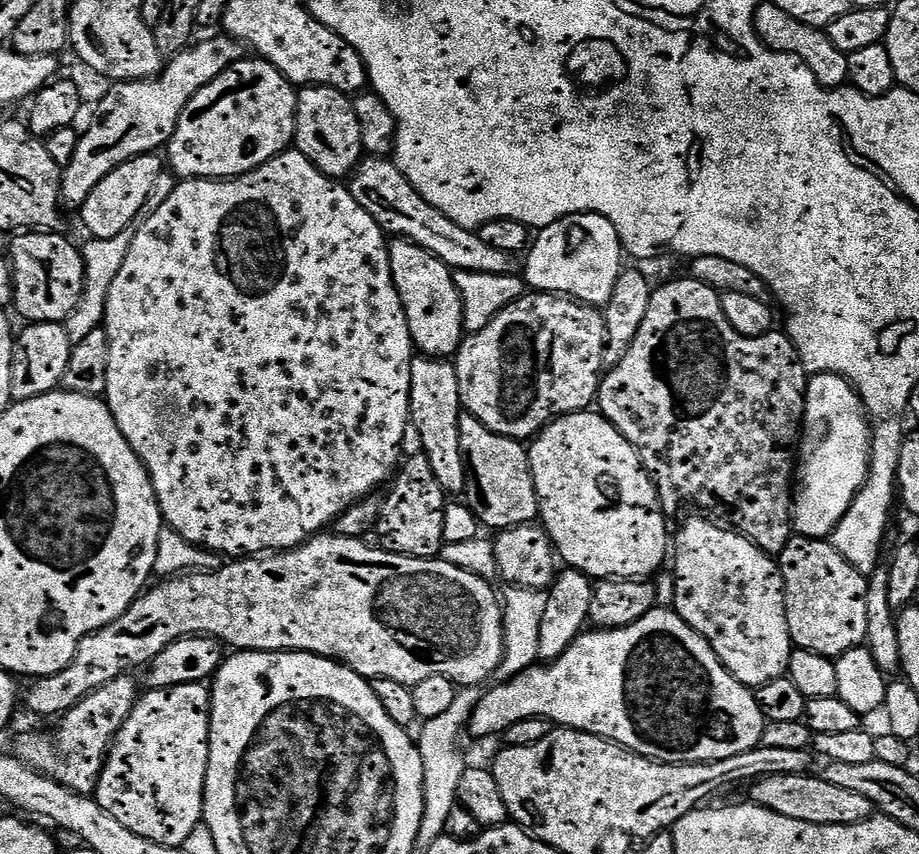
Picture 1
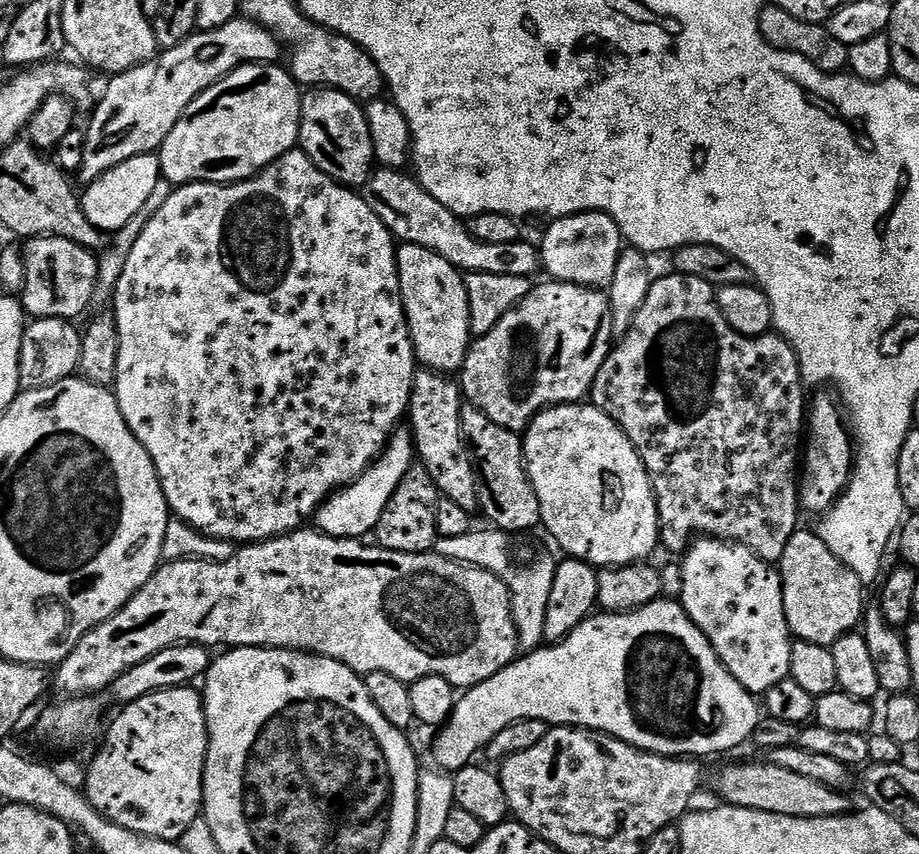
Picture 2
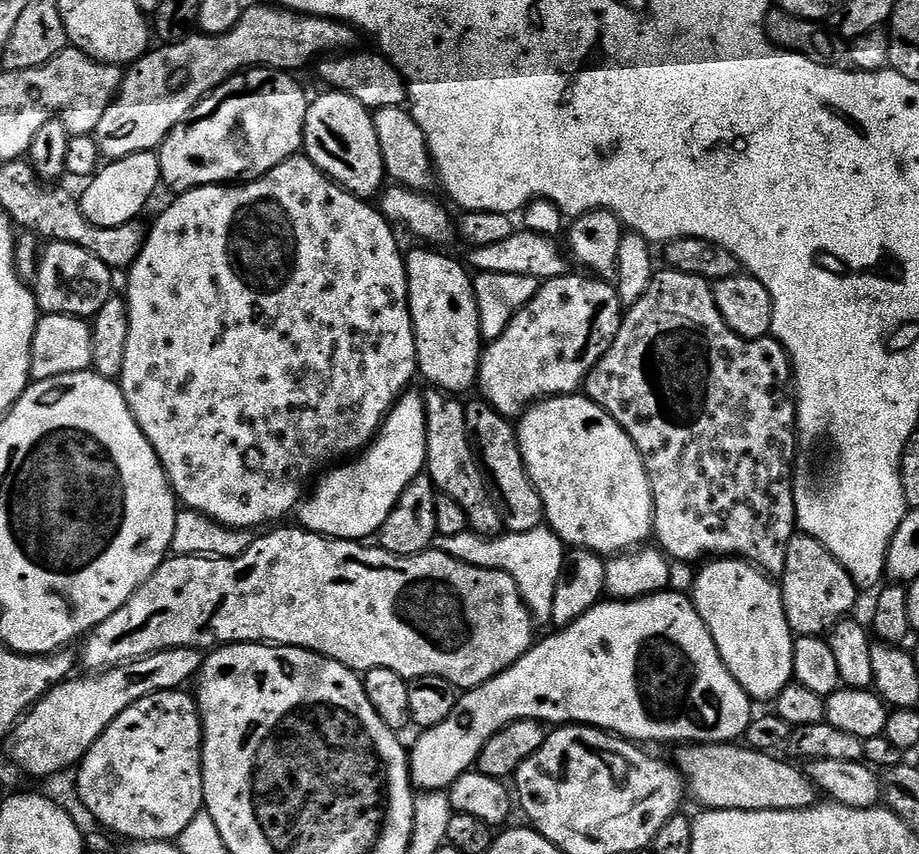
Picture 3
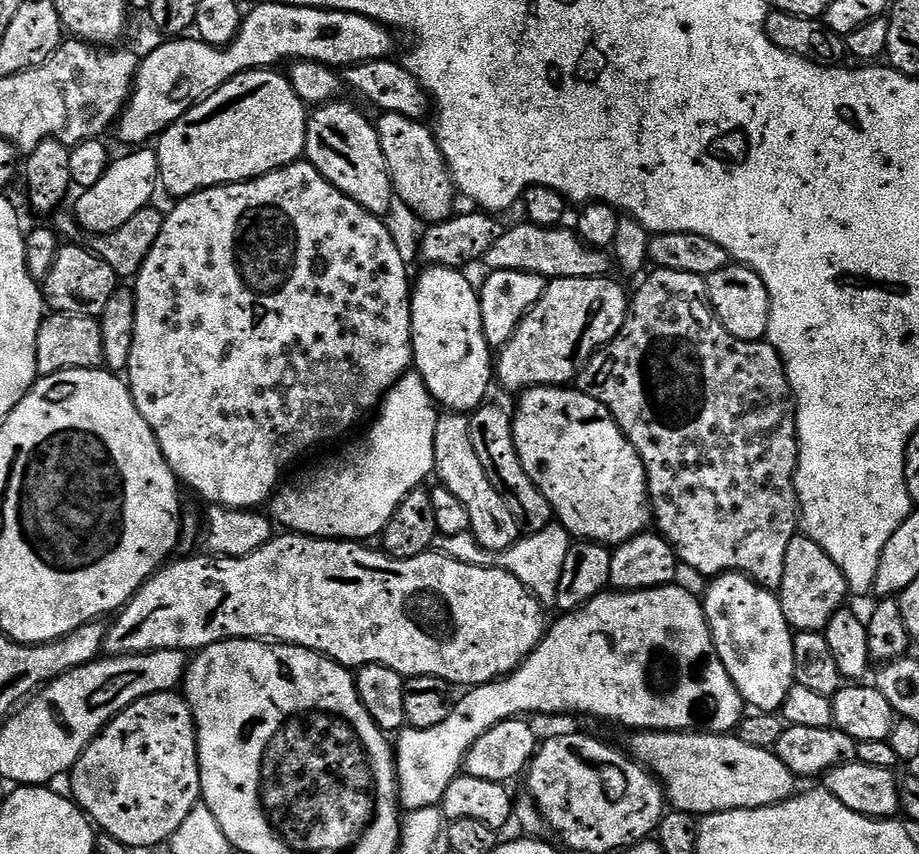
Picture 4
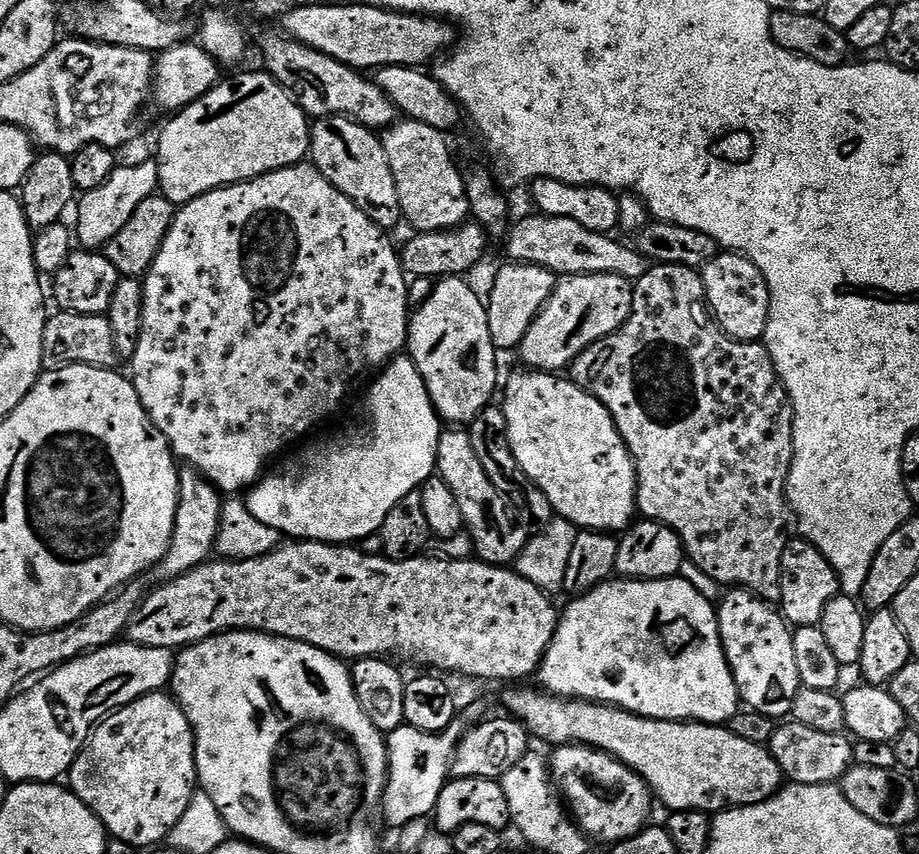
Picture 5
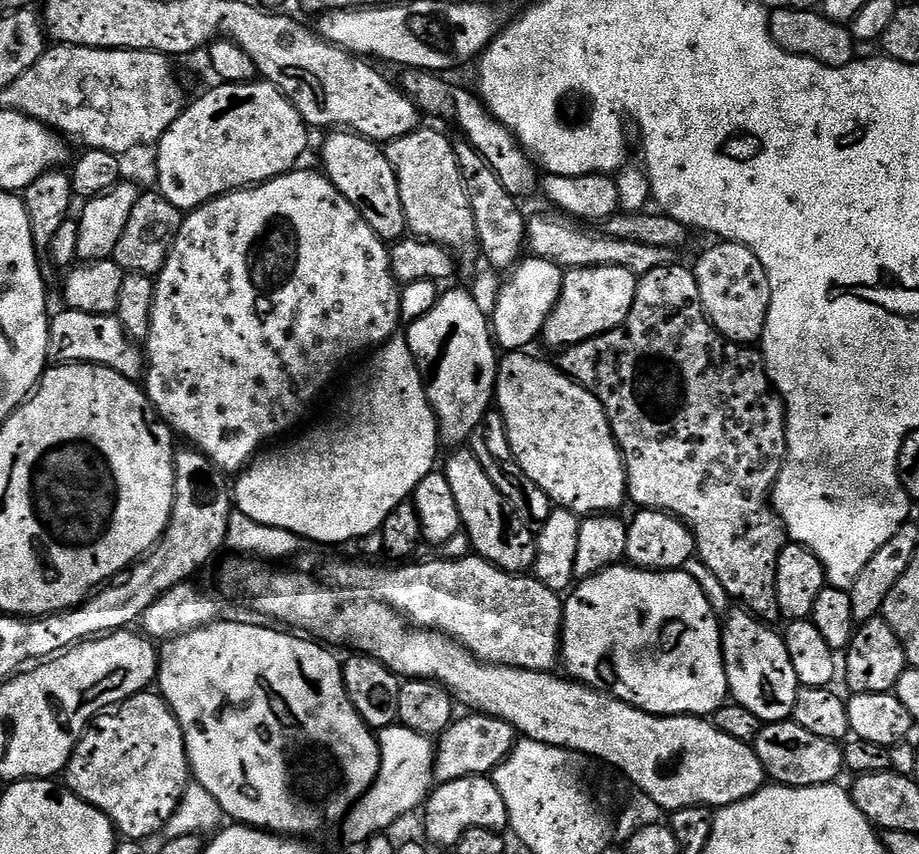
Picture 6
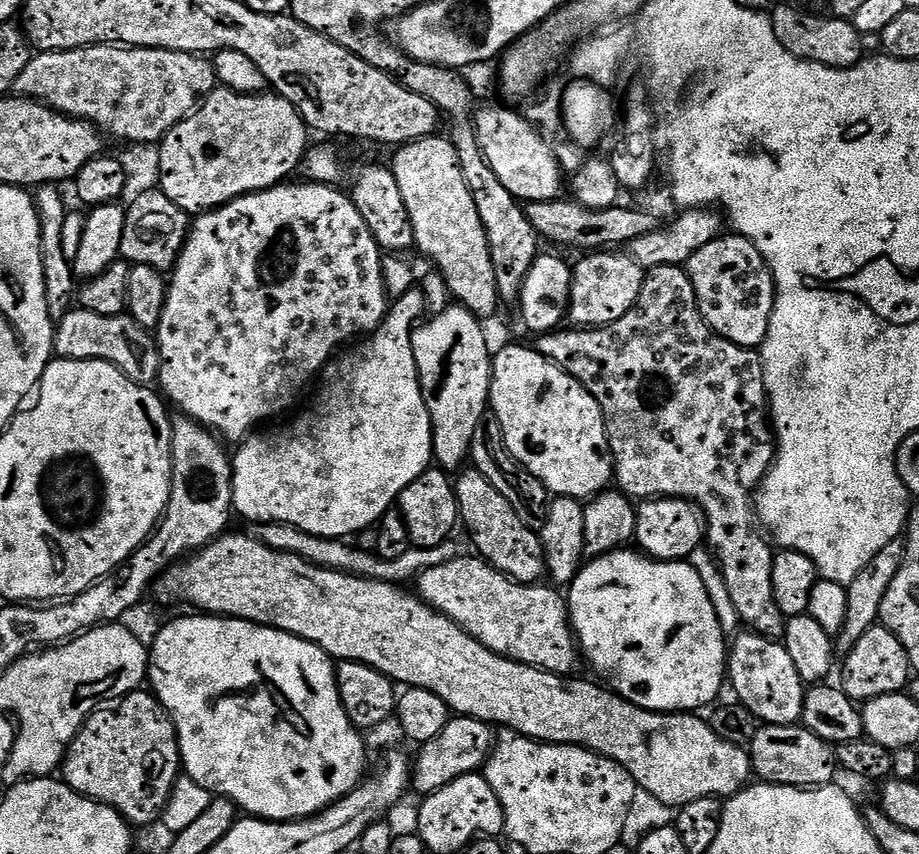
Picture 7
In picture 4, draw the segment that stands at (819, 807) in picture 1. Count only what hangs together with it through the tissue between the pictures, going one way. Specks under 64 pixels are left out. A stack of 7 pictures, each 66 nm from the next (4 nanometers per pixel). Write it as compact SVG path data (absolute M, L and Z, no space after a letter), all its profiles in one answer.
M636 730L631 733L632 749L631 755L634 757L636 763L643 764L657 780L660 781L667 803L671 805L677 812L688 812L697 818L706 816L713 816L719 812L734 812L737 814L747 813L754 808L762 808L767 810L771 804L781 804L784 800L791 800L793 796L797 795L798 778L790 770L786 770L786 765L783 764L782 758L776 756L775 751L767 748L759 748L758 746L750 746L746 742L740 740L739 735L736 734L721 734L718 732L706 732L703 730L693 730L690 732L646 732L643 730Z

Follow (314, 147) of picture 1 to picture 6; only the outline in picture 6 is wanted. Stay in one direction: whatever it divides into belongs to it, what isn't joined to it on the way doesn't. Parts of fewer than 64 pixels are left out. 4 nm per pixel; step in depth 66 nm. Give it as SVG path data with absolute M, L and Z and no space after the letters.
M332 130L324 140L320 156L324 159L323 175L366 218L366 222L385 242L405 239L408 232L406 210L402 210L402 194L398 190L398 178L394 166L388 160L387 151L375 140L367 140L356 132Z

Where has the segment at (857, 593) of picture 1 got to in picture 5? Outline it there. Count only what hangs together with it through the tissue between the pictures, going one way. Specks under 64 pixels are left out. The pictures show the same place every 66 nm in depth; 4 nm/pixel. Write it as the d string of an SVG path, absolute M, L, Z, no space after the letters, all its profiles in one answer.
M803 538L789 539L786 550L782 550L782 594L778 601L779 611L782 613L789 625L796 628L817 627L822 618L822 610L826 610L826 602L830 602L834 597L841 595L840 578L837 576L834 566L809 540Z

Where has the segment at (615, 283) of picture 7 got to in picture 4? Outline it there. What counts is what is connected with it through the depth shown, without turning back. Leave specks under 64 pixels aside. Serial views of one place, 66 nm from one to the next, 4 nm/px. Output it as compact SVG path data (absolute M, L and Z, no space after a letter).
M608 276L548 280L542 298L538 298L515 334L499 349L495 379L513 394L537 386L571 385L591 356L622 330L629 303L629 293L624 293L623 286Z

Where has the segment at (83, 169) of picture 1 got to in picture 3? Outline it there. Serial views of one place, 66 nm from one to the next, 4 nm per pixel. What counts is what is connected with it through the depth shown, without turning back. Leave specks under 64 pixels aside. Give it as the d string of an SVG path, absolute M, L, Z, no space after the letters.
M283 7L248 8L226 34L190 34L182 42L156 46L144 53L123 73L120 91L102 114L94 133L105 161L130 154L156 152L178 122L185 120L198 102L226 83L231 76L250 68L276 68L295 73L308 63L329 54L343 54L353 47L357 33L351 24L321 16L301 16Z

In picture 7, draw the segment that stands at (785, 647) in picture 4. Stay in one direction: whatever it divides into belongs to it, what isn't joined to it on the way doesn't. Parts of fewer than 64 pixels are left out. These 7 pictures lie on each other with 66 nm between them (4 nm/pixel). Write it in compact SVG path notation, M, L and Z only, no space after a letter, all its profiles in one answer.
M747 630L741 631L739 635L735 637L736 641L731 641L730 651L726 656L726 676L730 681L730 688L733 688L736 691L735 699L739 701L739 703L744 704L748 707L749 710L753 712L756 716L757 721L763 722L764 724L794 724L797 723L804 715L804 693L806 691L806 685L804 680L798 674L797 668L794 666L794 661L791 660L790 654L786 654L786 650L784 649L783 643L780 640L767 640L766 637L760 636L756 632L750 632Z

